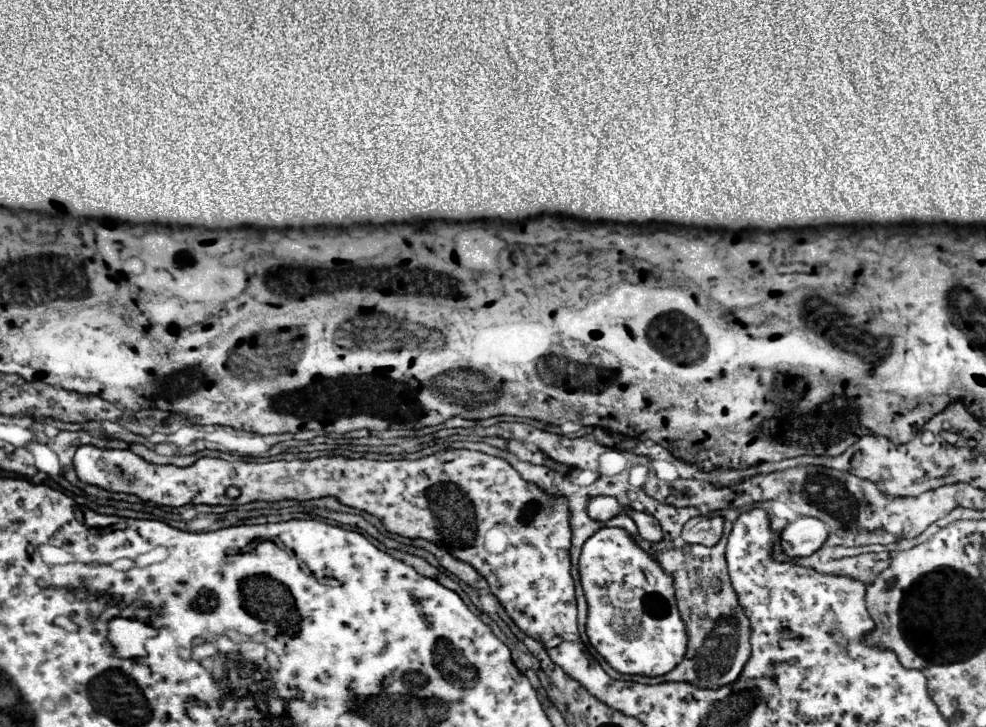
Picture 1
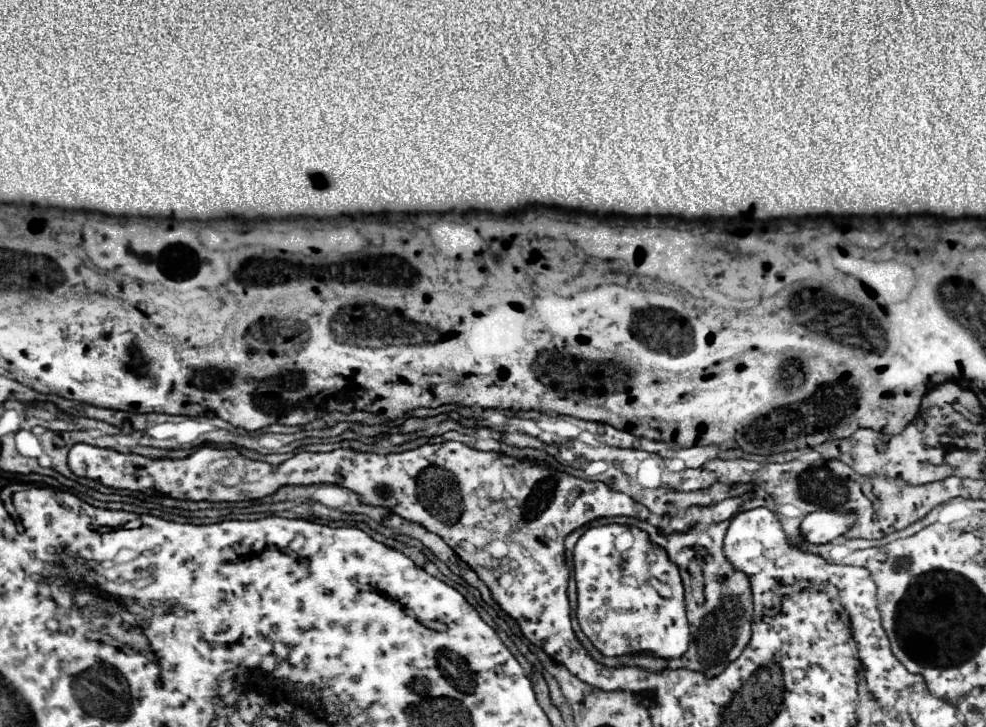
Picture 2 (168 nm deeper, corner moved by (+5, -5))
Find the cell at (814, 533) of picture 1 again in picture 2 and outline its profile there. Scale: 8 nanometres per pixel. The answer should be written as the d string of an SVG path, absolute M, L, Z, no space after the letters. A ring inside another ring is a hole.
M815 511L803 519L801 531L809 543L829 543L845 535L855 521L855 511Z

